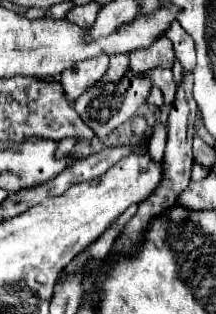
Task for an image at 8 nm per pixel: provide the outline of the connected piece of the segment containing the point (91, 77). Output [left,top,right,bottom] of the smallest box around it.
[62,53,108,103]

